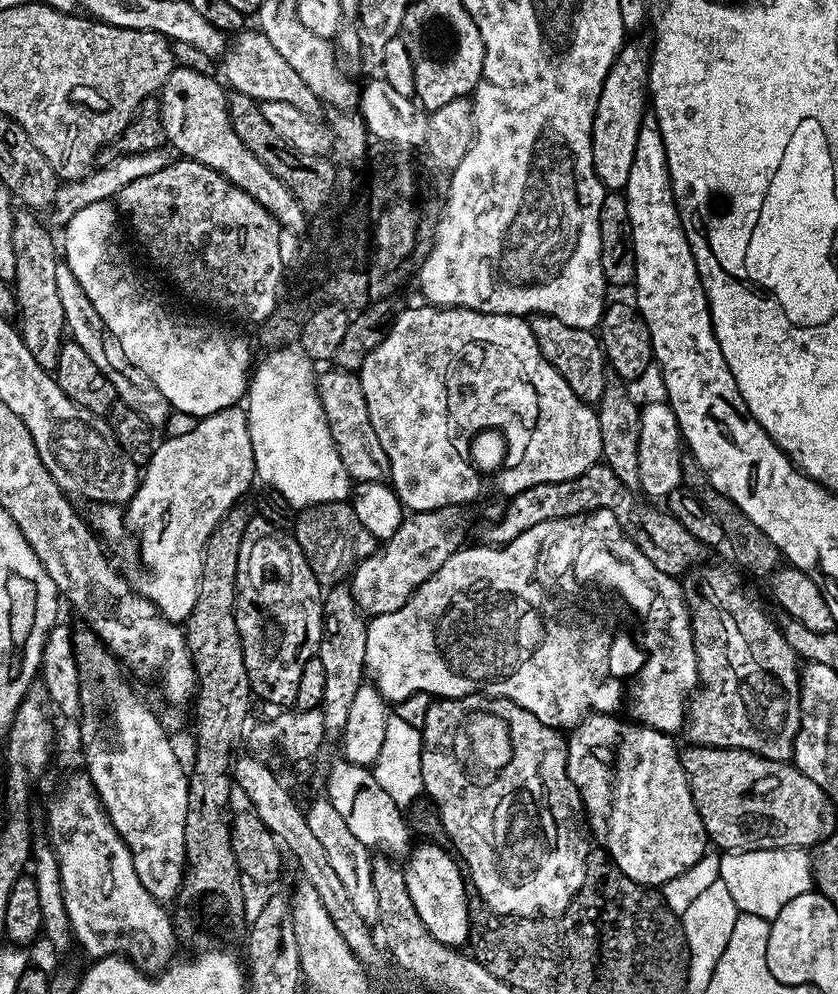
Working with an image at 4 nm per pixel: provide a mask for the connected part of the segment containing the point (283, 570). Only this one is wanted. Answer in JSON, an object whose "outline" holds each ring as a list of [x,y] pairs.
{"outline":[[[259,514],[246,526],[238,551],[235,610],[253,695],[275,708],[293,707],[302,669],[311,656],[317,655],[324,633],[322,586],[314,578],[295,535],[275,528]]]}

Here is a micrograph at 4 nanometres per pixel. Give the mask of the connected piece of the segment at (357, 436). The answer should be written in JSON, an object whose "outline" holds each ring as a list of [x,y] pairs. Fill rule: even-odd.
{"outline":[[[335,366],[329,369],[316,376],[316,393],[348,475],[356,482],[383,481],[388,476],[386,450],[382,450],[382,442],[378,442],[378,434],[374,434],[374,426],[370,426],[370,410],[366,410],[366,394],[362,394],[359,375]]]}

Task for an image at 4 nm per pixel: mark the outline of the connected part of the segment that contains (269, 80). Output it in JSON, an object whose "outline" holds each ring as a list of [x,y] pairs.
{"outline":[[[259,30],[248,31],[241,31],[233,39],[237,39],[233,44],[231,41],[230,47],[222,57],[222,76],[224,72],[225,77],[223,76],[223,79],[226,81],[227,87],[231,91],[241,92],[259,101],[290,102],[290,106],[302,110],[302,114],[315,117],[317,115],[316,111],[322,108],[322,101],[316,97],[314,90],[310,90],[310,86],[306,86],[306,82],[302,82],[301,76],[290,67],[290,62],[286,62],[286,58],[282,58],[282,54],[278,54],[278,50],[274,50],[274,46],[270,46],[270,38],[266,38],[263,32]]]}

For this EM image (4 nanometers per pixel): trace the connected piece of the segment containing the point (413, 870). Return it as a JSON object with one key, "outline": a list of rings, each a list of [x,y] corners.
{"outline":[[[420,842],[408,852],[408,865],[403,865],[406,888],[410,899],[429,933],[448,948],[459,949],[469,943],[468,939],[468,898],[466,876],[457,857],[447,847],[435,842]]]}

